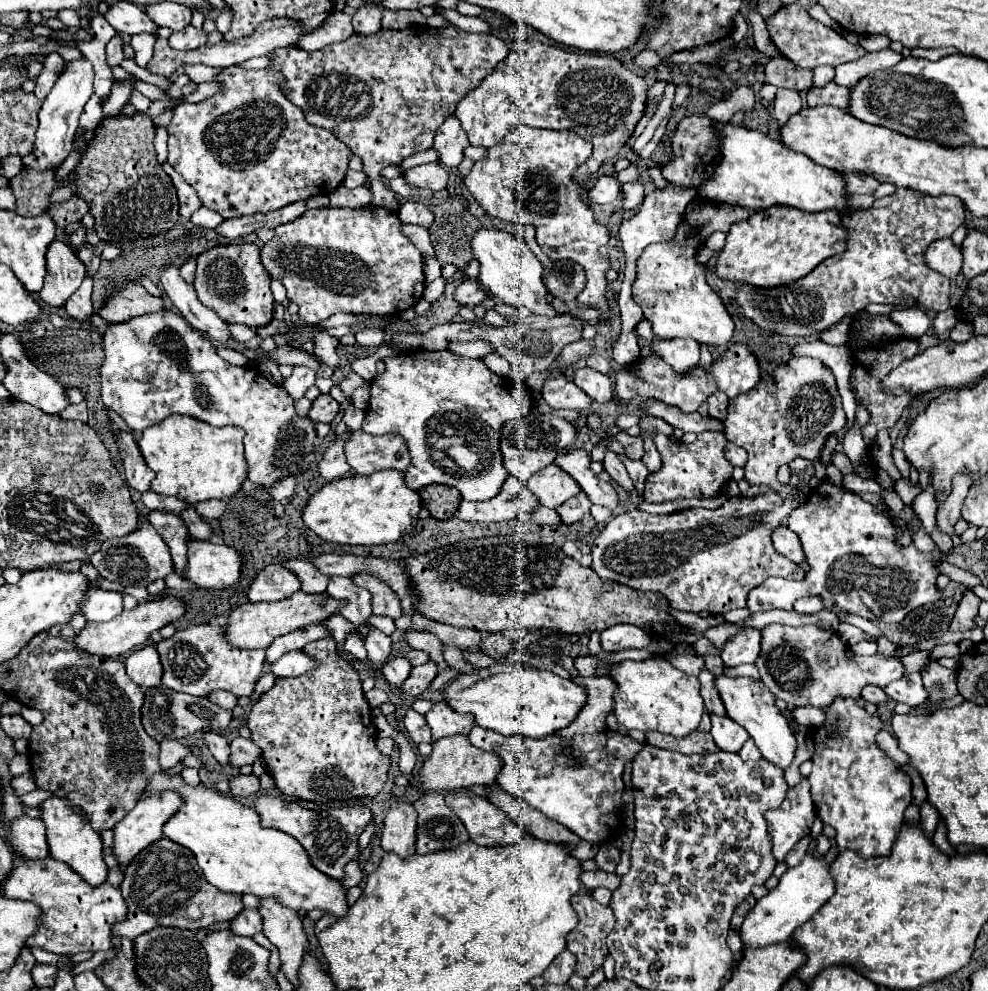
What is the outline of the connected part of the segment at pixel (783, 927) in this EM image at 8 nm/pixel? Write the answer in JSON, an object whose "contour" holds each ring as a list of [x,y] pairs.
{"contour":[[[805,855],[805,859],[797,867],[789,867],[779,879],[779,885],[771,889],[765,897],[757,899],[755,907],[745,915],[745,921],[741,925],[743,951],[789,941],[793,931],[799,929],[805,921],[809,921],[829,901],[833,891],[835,881],[829,873],[829,865],[825,865],[817,857]]]}

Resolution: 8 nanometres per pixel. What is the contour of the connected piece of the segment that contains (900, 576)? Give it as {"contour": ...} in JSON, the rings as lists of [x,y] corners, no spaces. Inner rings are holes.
{"contour":[[[823,479],[807,501],[789,515],[787,527],[801,539],[811,571],[803,581],[769,577],[765,583],[757,585],[747,597],[747,607],[753,613],[791,610],[799,597],[821,595],[825,607],[835,613],[849,611],[865,619],[897,623],[911,609],[939,599],[935,587],[939,573],[935,563],[943,561],[943,553],[919,553],[913,545],[897,547],[891,519],[843,485]]]}

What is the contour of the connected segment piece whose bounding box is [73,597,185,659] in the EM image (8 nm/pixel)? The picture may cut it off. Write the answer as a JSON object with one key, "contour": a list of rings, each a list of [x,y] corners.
{"contour":[[[165,597],[165,599],[151,599],[151,603],[141,603],[137,605],[133,611],[123,611],[119,613],[115,619],[107,621],[107,623],[91,623],[87,621],[85,627],[75,635],[73,643],[77,649],[81,651],[89,651],[91,655],[103,655],[103,657],[113,657],[117,659],[123,653],[129,653],[135,647],[141,647],[147,643],[149,635],[157,629],[161,629],[163,625],[175,621],[177,617],[181,617],[185,611],[185,605],[179,599],[173,597]]]}

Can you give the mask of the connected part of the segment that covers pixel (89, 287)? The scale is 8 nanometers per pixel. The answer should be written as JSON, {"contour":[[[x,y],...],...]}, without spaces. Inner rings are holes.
{"contour":[[[85,279],[79,285],[79,289],[71,295],[71,299],[67,299],[67,303],[65,303],[65,311],[67,311],[69,317],[81,319],[81,321],[87,321],[89,319],[89,315],[93,313],[91,291],[93,291],[93,281],[91,279]]]}

